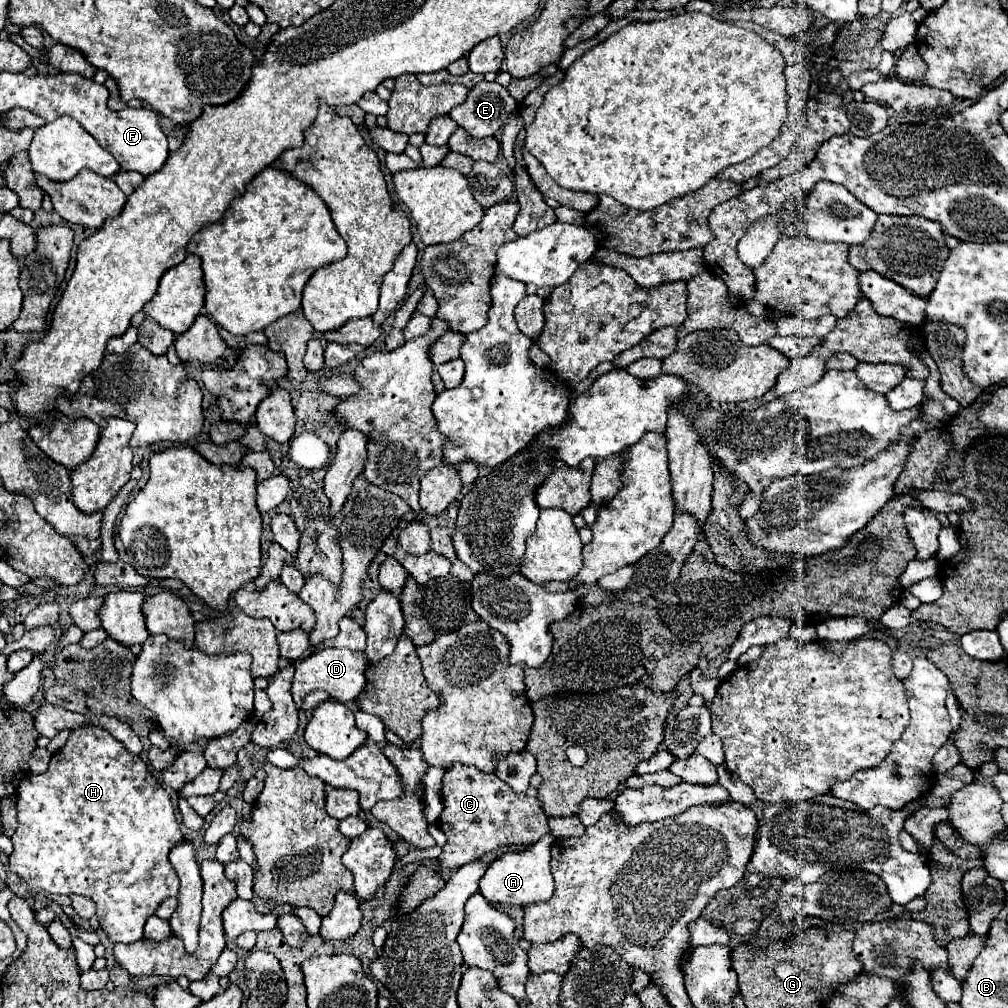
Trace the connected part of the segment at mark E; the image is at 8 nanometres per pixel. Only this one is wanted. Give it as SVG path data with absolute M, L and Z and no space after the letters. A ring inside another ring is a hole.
M478 82L464 104L452 108L452 120L462 126L474 138L494 136L506 124L508 114L518 108L518 102L510 96L508 88L498 82Z

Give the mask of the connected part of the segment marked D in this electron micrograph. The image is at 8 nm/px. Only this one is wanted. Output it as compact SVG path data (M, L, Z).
M324 648L318 654L310 654L306 658L292 662L292 668L294 668L294 680L292 680L290 692L294 696L296 708L300 708L304 698L314 690L324 690L334 700L350 704L366 684L365 672L368 668L368 660L364 652L352 652L348 648Z

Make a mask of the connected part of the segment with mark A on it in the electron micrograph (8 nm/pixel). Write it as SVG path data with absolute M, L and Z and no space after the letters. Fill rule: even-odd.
M546 834L536 844L528 846L524 852L506 852L498 856L480 880L480 892L490 904L510 904L526 906L530 902L544 902L552 898L554 880L550 872L550 846L554 842L552 834Z

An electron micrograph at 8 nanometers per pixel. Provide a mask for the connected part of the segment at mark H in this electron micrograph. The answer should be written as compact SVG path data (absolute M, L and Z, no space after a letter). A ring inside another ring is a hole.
M84 726L84 728L76 728L72 732L72 736L68 738L66 746L62 750L58 750L52 760L48 770L42 776L28 776L20 782L18 786L18 830L12 836L12 844L14 844L14 852L8 856L8 868L10 872L18 874L18 878L28 886L28 896L30 900L34 900L36 894L46 892L46 894L82 894L88 896L96 902L96 914L100 918L100 926L106 932L106 936L116 944L116 942L136 942L140 938L144 938L144 924L146 920L156 912L158 904L170 896L178 896L178 876L168 860L168 852L174 844L178 844L182 840L182 832L180 826L174 818L174 806L170 800L170 794L160 786L160 782L150 774L146 762L142 762L138 756L132 756L126 746L122 742L118 742L116 738L110 736L110 732L98 728L98 726Z

